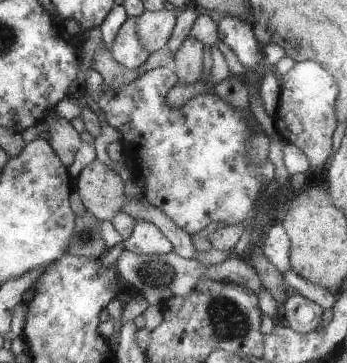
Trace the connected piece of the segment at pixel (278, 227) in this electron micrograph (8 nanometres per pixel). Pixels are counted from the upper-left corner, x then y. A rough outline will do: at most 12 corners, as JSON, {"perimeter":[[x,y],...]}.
{"perimeter":[[281,222],[267,228],[262,252],[282,274],[291,270],[290,237]]}

